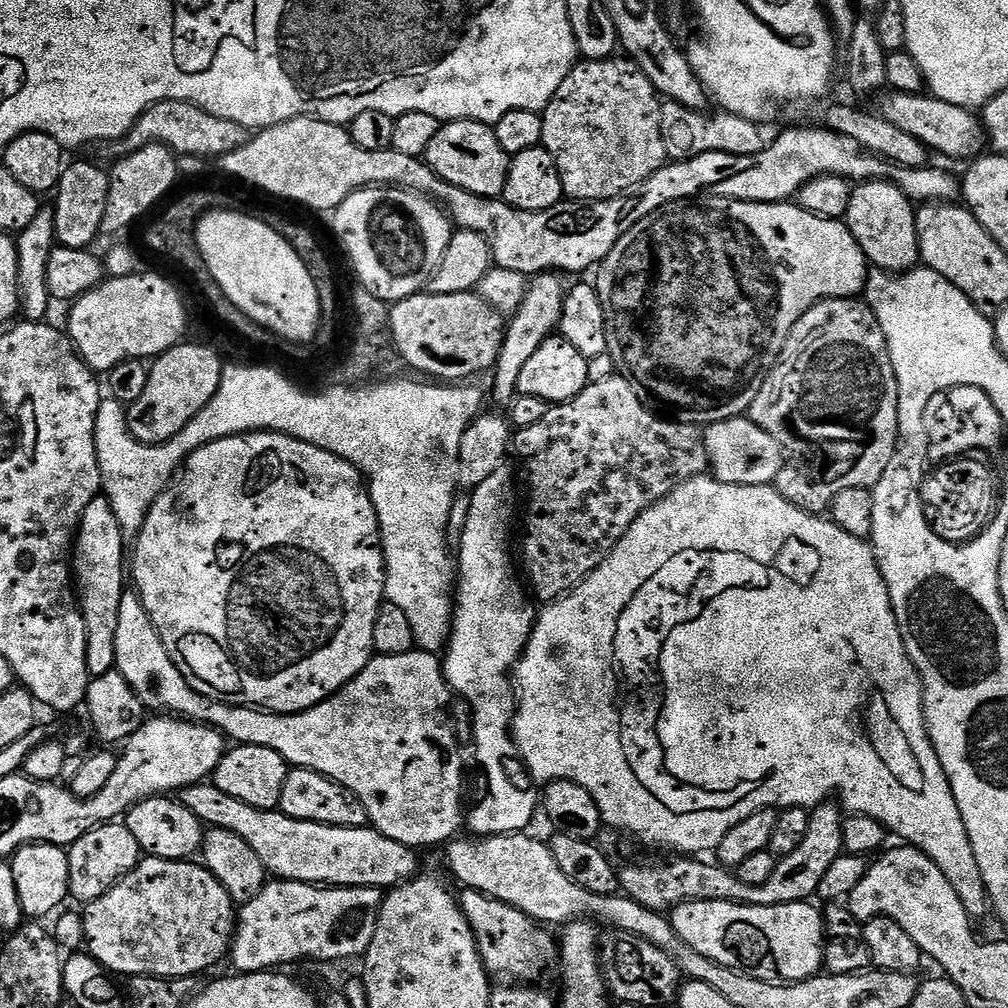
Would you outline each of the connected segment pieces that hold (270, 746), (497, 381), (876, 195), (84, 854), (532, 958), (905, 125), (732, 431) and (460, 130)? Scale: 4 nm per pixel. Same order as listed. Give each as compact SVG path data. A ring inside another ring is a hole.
M126 590L118 606L114 654L115 671L130 682L145 709L207 724L236 744L266 746L266 750L282 754L292 768L309 768L329 776L360 799L362 806L366 806L371 827L377 828L386 838L394 838L394 842L402 842L413 850L428 848L431 844L444 846L465 823L464 756L460 753L460 740L452 721L454 693L444 676L441 657L435 652L413 650L393 656L373 655L368 665L348 685L304 712L270 712L263 708L250 708L247 704L227 704L198 694L198 690L186 682L182 670L178 670L170 654L166 654L166 646L162 646L162 638L150 614L146 614L140 595L135 590Z
M541 274L539 276L531 277L530 283L525 287L524 297L520 305L516 307L515 312L511 313L510 323L506 328L506 339L504 347L500 349L500 357L496 360L496 367L491 373L492 376L492 392L490 388L490 396L497 400L503 406L511 405L512 401L516 399L518 393L516 387L518 386L518 374L522 374L522 366L526 366L526 362L534 354L537 341L541 338L547 338L559 329L560 315L562 314L562 306L564 305L564 293L566 291L565 285L560 285L561 277L556 274Z
M865 180L852 189L846 223L852 237L873 269L889 274L911 272L921 263L916 233L916 213L911 200L890 180Z
M109 822L100 824L94 830L82 834L78 842L67 845L70 878L68 879L68 894L80 906L94 903L102 894L106 894L121 880L139 866L142 850L138 846L138 838L130 834L127 823Z
M464 890L459 893L460 908L465 918L472 924L472 933L480 951L480 957L489 973L500 976L513 976L516 982L536 982L540 975L558 960L558 944L552 940L551 931L545 930L537 921L531 920L525 912L518 911L514 906L495 900L492 896L483 896L480 892Z
M889 91L888 97L878 107L879 115L886 122L894 122L898 130L910 134L910 138L918 138L933 153L941 152L952 160L971 161L981 155L980 147L986 144L986 133L975 111L954 106L950 102L942 102L931 94L902 94Z
M735 416L707 425L702 435L711 475L727 484L771 485L786 459L786 453L780 443L770 434L766 434L766 430L759 428L753 420L744 416Z
M449 120L441 123L438 134L430 141L423 159L448 184L458 186L470 194L500 198L504 195L510 157L498 146L493 125L477 120Z

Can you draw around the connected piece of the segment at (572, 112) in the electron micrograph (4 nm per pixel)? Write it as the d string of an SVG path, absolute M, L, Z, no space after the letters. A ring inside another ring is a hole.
M633 60L577 63L542 115L542 146L554 158L569 200L605 200L633 188L664 167L661 97Z

